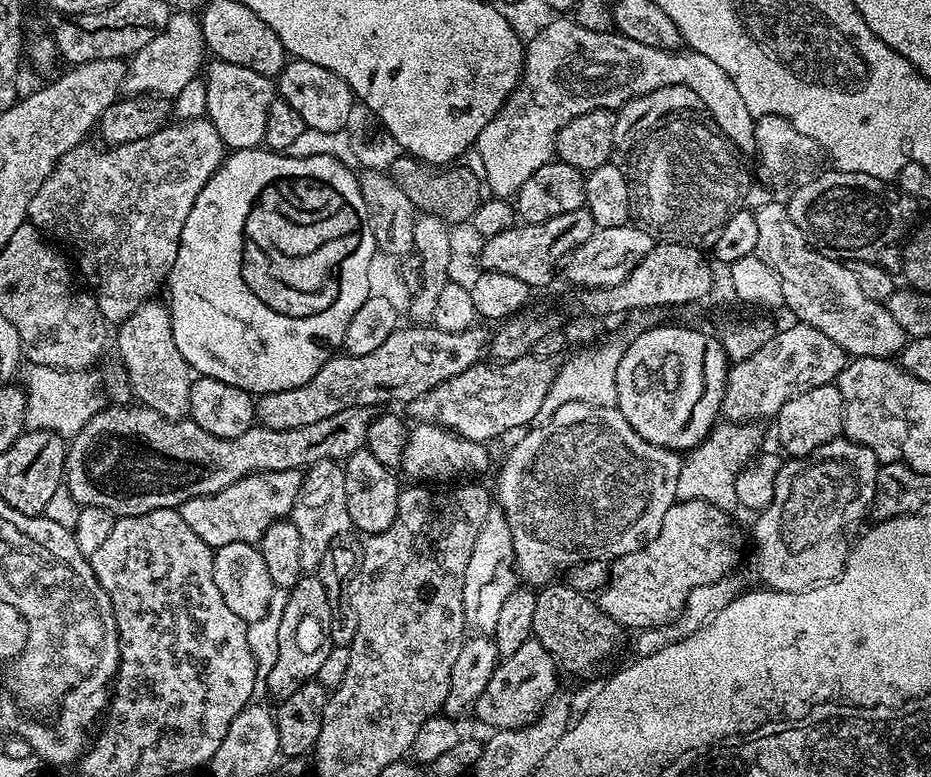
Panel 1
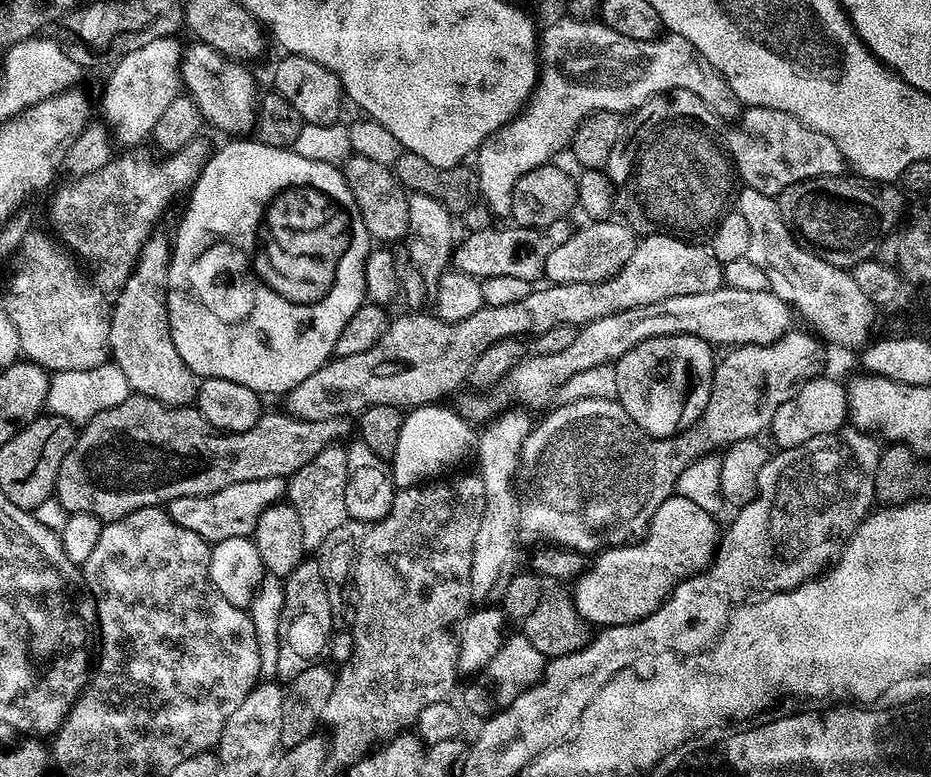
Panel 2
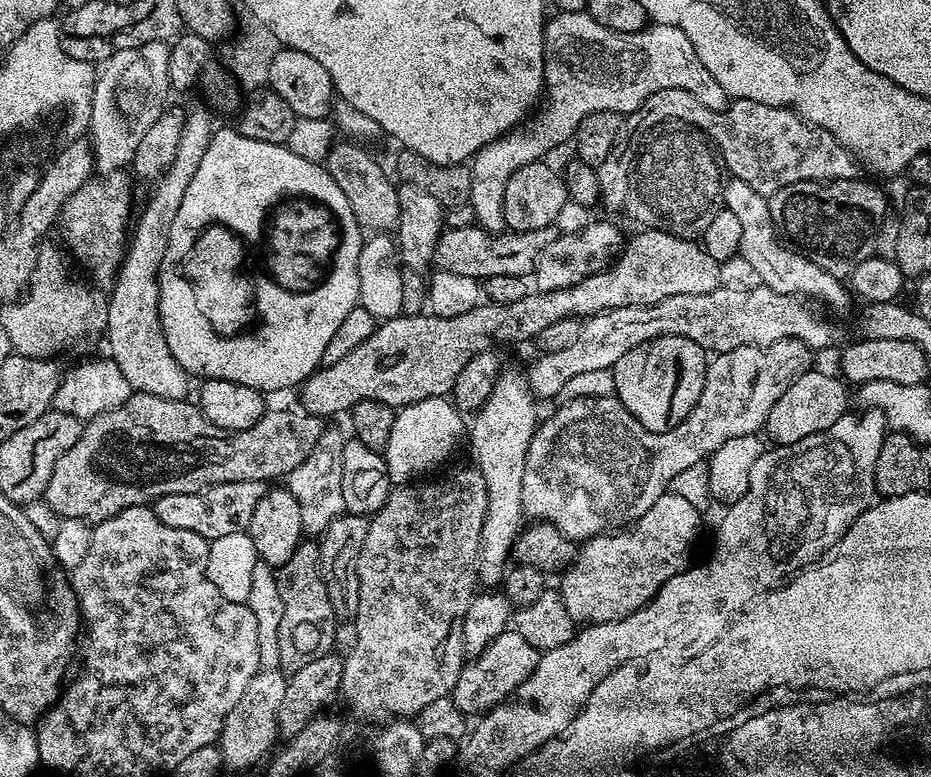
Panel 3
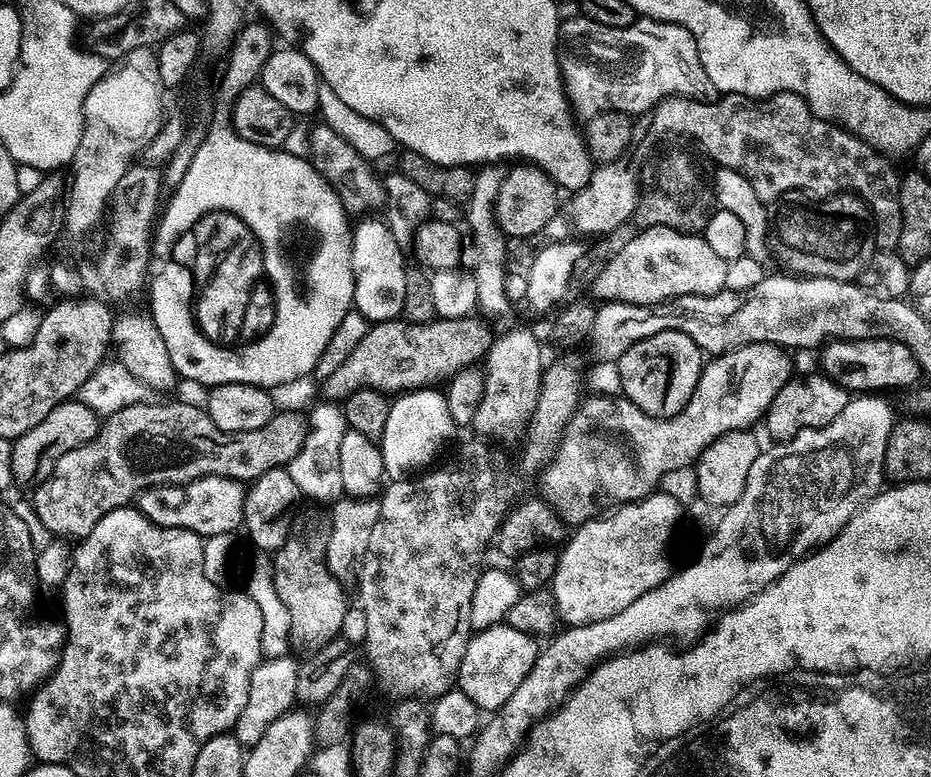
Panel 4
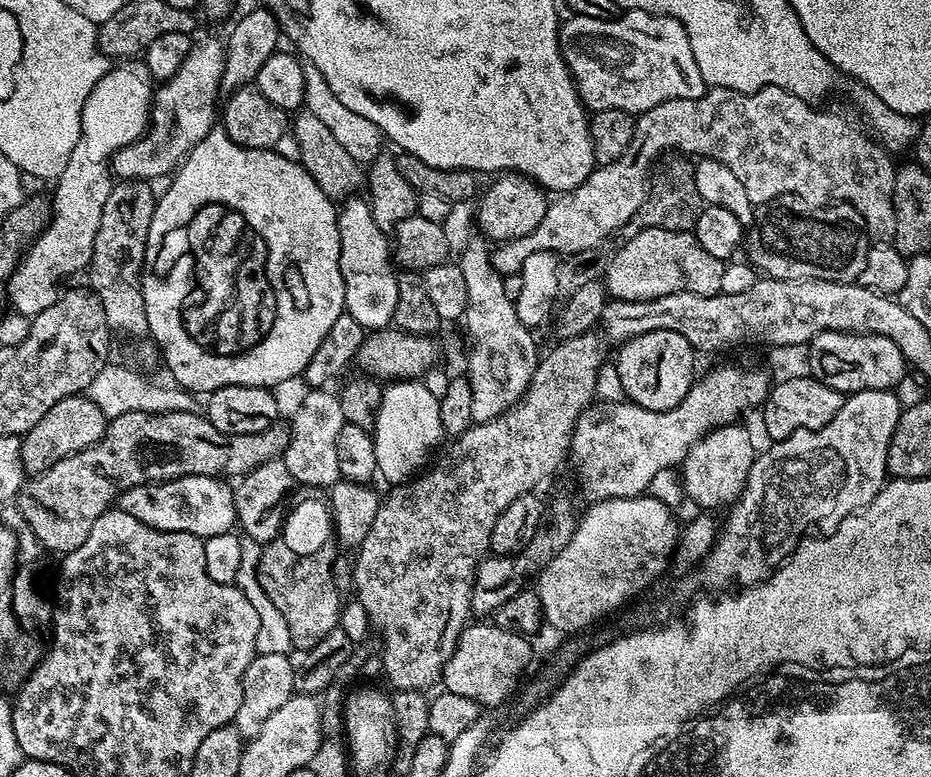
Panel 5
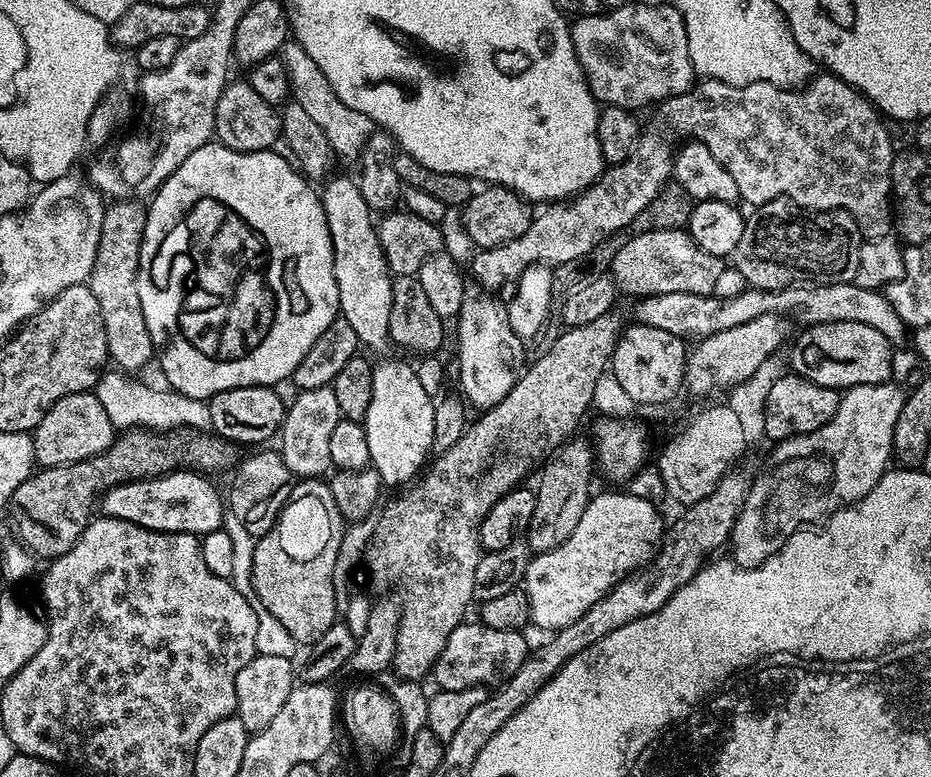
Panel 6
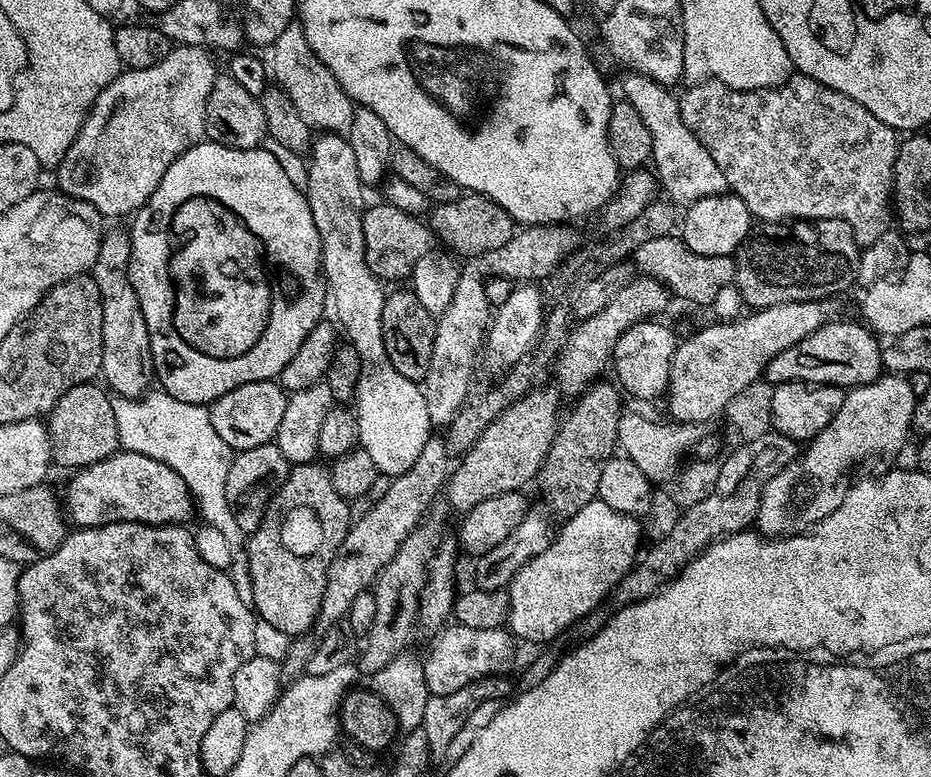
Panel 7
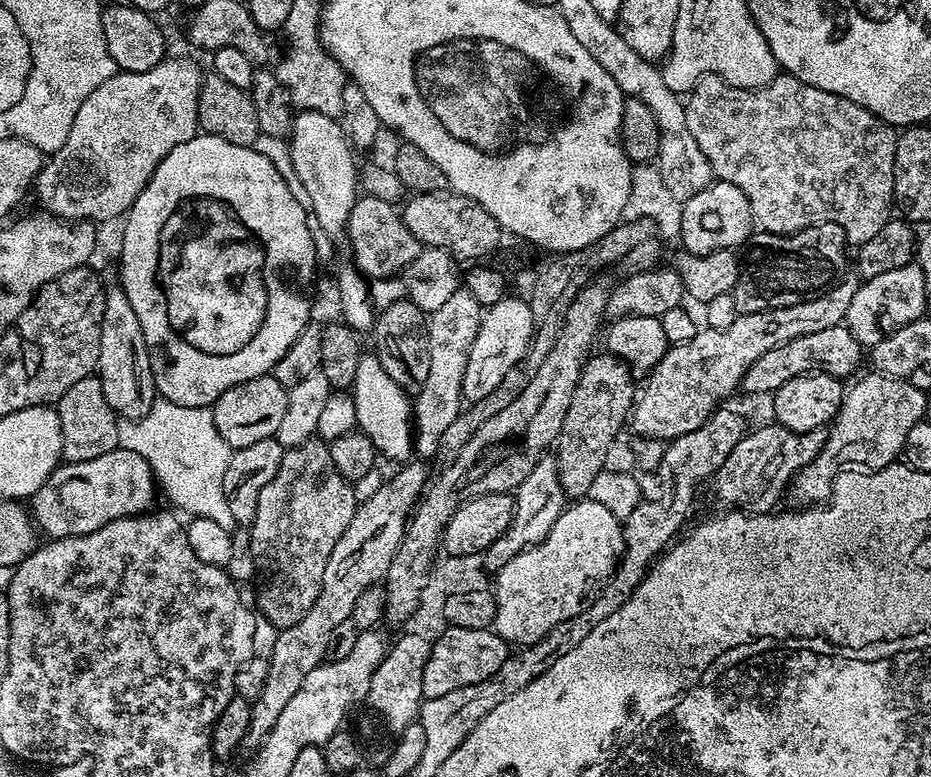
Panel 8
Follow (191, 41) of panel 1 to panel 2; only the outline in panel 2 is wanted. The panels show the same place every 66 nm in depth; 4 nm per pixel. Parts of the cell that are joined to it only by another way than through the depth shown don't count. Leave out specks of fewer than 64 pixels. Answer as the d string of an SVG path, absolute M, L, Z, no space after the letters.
M176 36L158 38L158 42L146 42L142 50L130 50L130 54L119 57L111 65L112 73L108 76L108 81L104 84L104 117L107 123L113 128L115 137L124 146L136 146L139 140L148 140L151 137L154 126L158 122L158 117L174 102L176 96L181 95L182 81L180 78L180 59L182 57L182 44Z

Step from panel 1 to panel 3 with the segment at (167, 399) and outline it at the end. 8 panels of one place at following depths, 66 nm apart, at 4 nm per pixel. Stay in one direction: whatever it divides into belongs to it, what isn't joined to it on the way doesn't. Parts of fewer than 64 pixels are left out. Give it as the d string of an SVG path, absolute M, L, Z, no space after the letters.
M174 154L174 162L168 165L159 177L156 189L134 224L134 233L127 245L124 262L111 285L108 299L108 348L110 358L126 374L126 382L138 392L154 394L158 398L171 400L185 399L189 394L188 380L190 374L170 354L170 346L166 346L166 334L160 321L160 267L168 245L168 231L172 225L174 214L178 214L178 206L182 206L182 198L186 194L186 186L194 178L198 170L198 162L194 166L182 164L179 154Z

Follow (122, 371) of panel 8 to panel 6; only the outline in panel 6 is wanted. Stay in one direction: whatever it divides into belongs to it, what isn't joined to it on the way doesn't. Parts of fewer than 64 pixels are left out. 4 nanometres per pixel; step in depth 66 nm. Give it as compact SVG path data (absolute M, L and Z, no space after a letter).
M139 199L112 200L105 207L102 218L102 238L98 238L98 258L94 258L94 270L87 286L98 298L102 310L102 322L106 326L108 360L125 374L136 374L139 368L153 363L154 349L150 330L146 330L146 318L142 318L142 302L138 302L136 275L140 265L140 246L148 209Z

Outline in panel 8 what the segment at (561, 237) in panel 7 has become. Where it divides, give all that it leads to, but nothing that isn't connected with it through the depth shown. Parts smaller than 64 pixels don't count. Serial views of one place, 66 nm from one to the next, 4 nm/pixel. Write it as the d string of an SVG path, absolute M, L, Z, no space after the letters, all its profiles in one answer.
M463 286L456 288L449 301L429 315L430 367L426 382L415 395L413 403L414 450L421 459L428 460L428 457L439 453L443 431L461 414L464 406L462 379L481 315L482 306Z

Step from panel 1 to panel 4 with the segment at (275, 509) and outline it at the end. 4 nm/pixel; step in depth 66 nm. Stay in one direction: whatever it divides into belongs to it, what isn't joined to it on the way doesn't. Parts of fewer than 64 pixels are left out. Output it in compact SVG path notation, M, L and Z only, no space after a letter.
M207 476L189 484L163 484L148 488L136 497L134 504L142 515L158 526L190 530L201 538L207 538L214 534L235 533L243 525L245 491L241 481L225 476Z

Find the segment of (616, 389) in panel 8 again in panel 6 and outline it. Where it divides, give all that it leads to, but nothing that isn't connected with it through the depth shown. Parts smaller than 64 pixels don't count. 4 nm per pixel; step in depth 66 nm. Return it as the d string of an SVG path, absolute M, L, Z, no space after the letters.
M573 437L561 445L541 467L540 480L535 487L534 516L528 523L524 540L535 555L552 552L570 538L582 513L592 497L592 474L596 472L593 447L586 441Z

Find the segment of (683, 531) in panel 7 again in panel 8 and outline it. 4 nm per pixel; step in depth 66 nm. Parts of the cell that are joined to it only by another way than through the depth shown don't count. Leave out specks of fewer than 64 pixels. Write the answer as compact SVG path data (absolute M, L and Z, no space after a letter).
M775 422L751 429L714 475L717 498L736 510L772 512L793 478L824 449L829 435L828 428L795 432Z

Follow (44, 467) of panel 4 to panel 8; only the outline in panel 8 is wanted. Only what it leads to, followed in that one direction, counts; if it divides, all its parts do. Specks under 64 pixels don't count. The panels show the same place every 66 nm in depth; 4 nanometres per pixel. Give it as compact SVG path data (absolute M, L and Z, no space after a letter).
M93 374L79 382L74 382L74 385L66 390L66 394L57 401L56 409L61 426L61 457L67 463L89 461L119 447L120 420L107 402L102 391L101 380L97 375Z

